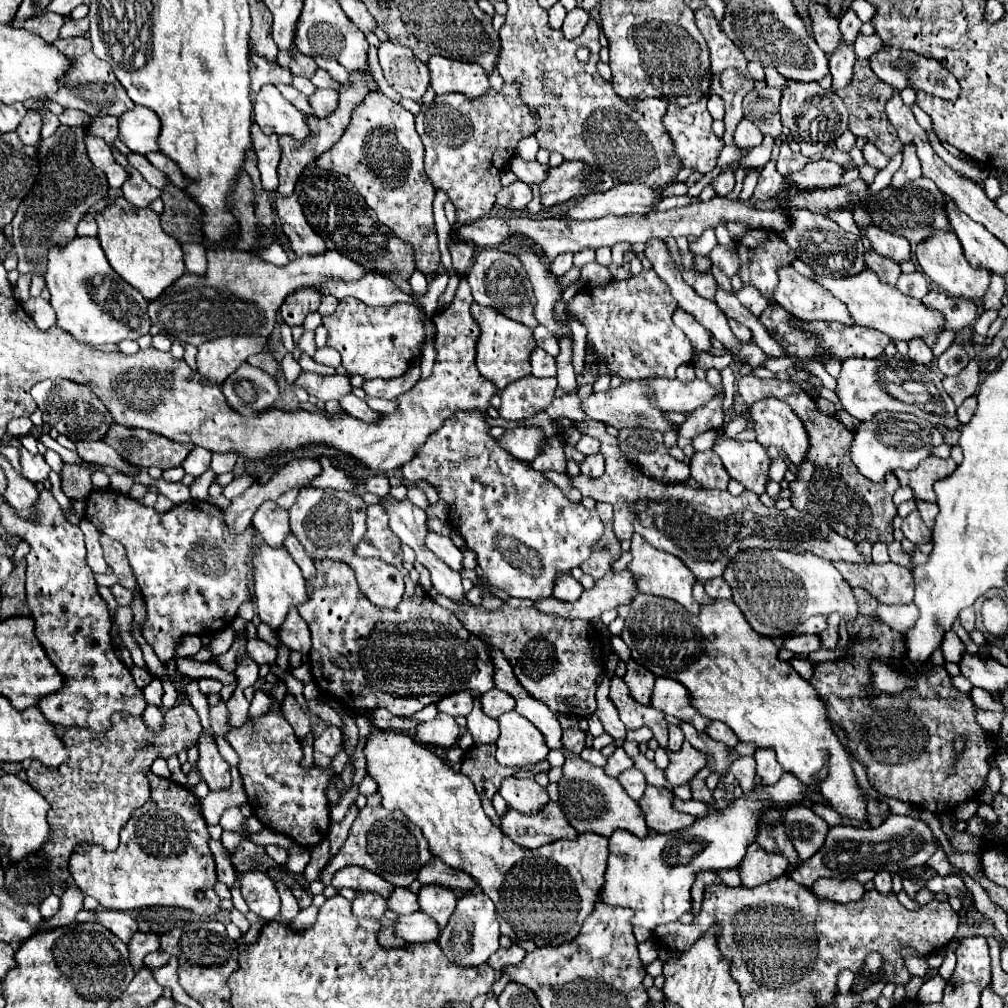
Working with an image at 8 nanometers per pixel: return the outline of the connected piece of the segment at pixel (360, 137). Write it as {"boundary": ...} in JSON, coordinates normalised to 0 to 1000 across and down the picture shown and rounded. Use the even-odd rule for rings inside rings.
{"boundary":[[[367,90],[349,110],[349,118],[337,140],[313,160],[323,170],[337,172],[349,180],[367,207],[373,209],[393,235],[411,245],[413,267],[421,273],[433,271],[437,263],[435,237],[429,217],[431,186],[421,174],[421,144],[411,126],[411,114],[377,90]]]}

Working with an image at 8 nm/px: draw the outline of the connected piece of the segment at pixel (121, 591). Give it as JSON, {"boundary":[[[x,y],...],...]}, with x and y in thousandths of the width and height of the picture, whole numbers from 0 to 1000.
{"boundary":[[[113,580],[113,582],[111,582],[111,590],[115,592],[117,600],[119,600],[119,598],[121,598],[121,600],[129,600],[129,598],[131,598],[131,586],[125,584],[125,582],[121,582],[121,580]]]}

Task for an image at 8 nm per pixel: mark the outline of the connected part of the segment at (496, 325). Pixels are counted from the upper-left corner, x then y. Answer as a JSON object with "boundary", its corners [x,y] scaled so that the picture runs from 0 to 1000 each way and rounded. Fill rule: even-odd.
{"boundary":[[[471,299],[466,308],[475,324],[478,324],[472,340],[472,364],[478,370],[478,374],[488,378],[494,386],[500,386],[504,380],[526,372],[526,350],[528,350],[528,344],[532,344],[528,336],[528,328],[490,306],[479,305]],[[483,316],[484,318],[480,318]]]}

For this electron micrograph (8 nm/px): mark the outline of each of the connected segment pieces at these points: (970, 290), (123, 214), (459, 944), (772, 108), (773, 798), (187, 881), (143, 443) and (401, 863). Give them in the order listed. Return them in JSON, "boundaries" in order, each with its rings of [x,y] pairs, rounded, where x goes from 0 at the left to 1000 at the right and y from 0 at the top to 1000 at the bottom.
{"boundaries":[[[[929,229],[929,233],[925,233],[925,237],[921,237],[921,241],[911,243],[909,257],[915,265],[915,269],[944,295],[970,299],[976,295],[976,291],[982,283],[982,269],[972,269],[966,265],[960,265],[960,259],[956,257],[956,249],[952,249],[952,241],[950,241],[948,233],[944,233],[942,229]]],[[[117,195],[111,205],[95,213],[95,221],[97,237],[107,261],[123,279],[137,287],[145,299],[157,297],[175,277],[185,271],[179,241],[161,227],[159,213],[149,205],[137,207],[123,195]]],[[[474,886],[454,892],[452,904],[448,906],[444,918],[438,922],[435,938],[438,945],[446,951],[446,955],[458,959],[474,959],[482,955],[490,943],[494,943],[494,932],[496,932],[496,922],[494,922],[490,896],[480,886]]],[[[746,88],[738,96],[738,116],[748,120],[758,134],[772,136],[776,132],[776,120],[772,112],[776,88]]],[[[778,767],[770,781],[754,781],[736,789],[728,799],[714,807],[694,811],[687,820],[671,824],[665,828],[651,826],[639,832],[627,828],[625,824],[611,822],[605,830],[605,848],[601,874],[595,882],[595,890],[603,898],[625,900],[631,908],[627,918],[649,922],[655,916],[673,914],[685,902],[685,880],[688,876],[690,864],[704,862],[726,862],[740,846],[740,840],[750,832],[752,824],[752,805],[760,801],[778,801],[786,795],[794,795],[798,785],[806,781],[794,777],[788,769]]],[[[151,765],[147,767],[149,775],[149,797],[143,799],[135,809],[129,811],[129,816],[119,826],[119,840],[115,844],[103,844],[101,838],[95,836],[79,836],[75,838],[67,864],[73,876],[81,882],[83,888],[97,892],[103,902],[111,904],[127,904],[127,902],[143,902],[153,898],[175,898],[185,900],[196,908],[212,908],[218,898],[218,890],[212,886],[214,862],[212,850],[206,840],[206,818],[198,807],[198,795],[185,781],[177,781],[171,773],[155,771]]],[[[113,420],[107,426],[107,432],[103,434],[103,438],[115,443],[115,447],[119,447],[119,451],[123,451],[127,459],[143,463],[143,465],[145,463],[157,463],[157,465],[179,463],[181,455],[187,453],[188,445],[192,443],[192,441],[175,439],[171,436],[153,432],[143,426],[127,426],[119,420]]],[[[377,787],[365,791],[361,803],[355,805],[355,811],[345,826],[343,836],[337,840],[333,850],[325,856],[325,860],[317,866],[317,876],[327,878],[331,866],[343,858],[357,858],[367,862],[369,866],[381,870],[383,874],[391,876],[391,880],[405,880],[413,872],[413,864],[431,848],[419,828],[419,824],[397,805],[383,805],[379,801]]]]}

